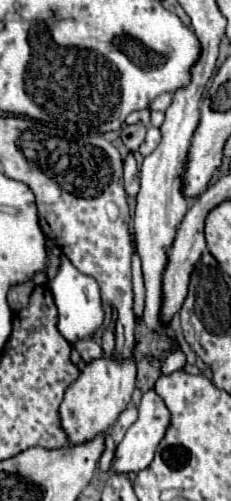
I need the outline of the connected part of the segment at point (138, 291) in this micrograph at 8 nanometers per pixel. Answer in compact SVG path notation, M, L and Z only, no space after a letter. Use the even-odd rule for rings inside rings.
M132 237L132 247L133 247L133 255L131 262L131 271L132 271L132 286L134 293L134 304L133 311L135 317L141 318L144 311L145 305L145 287L142 275L142 267L141 267L141 259L136 253L136 244L135 240Z

